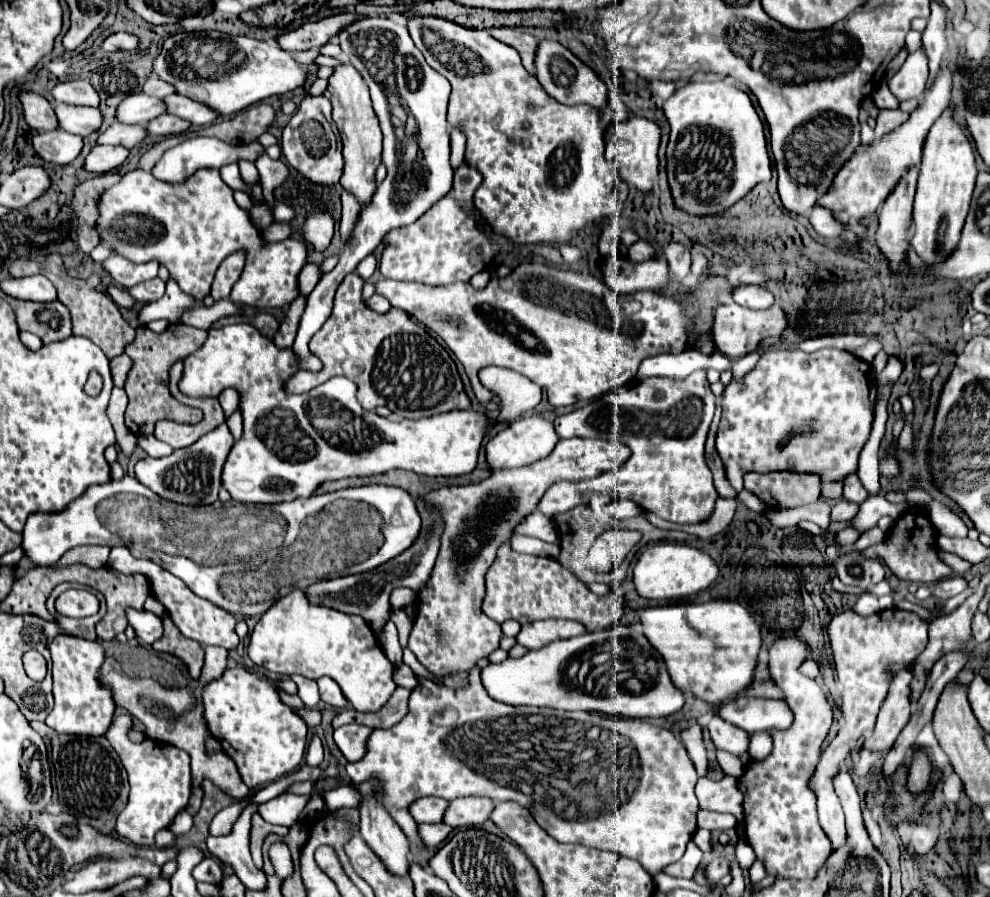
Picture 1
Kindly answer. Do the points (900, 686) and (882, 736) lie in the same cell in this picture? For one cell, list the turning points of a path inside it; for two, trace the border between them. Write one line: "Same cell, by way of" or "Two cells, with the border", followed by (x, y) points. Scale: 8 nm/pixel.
Same cell, by way of (886, 722)

